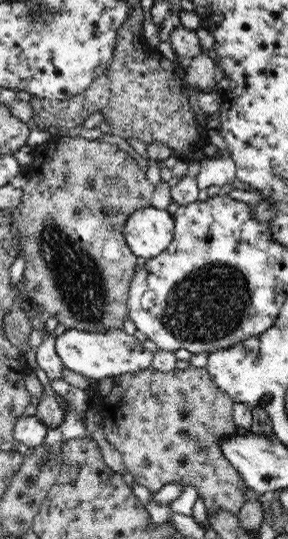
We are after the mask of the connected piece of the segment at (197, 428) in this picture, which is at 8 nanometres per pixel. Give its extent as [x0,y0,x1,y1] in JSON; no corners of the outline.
[88,366,246,516]

